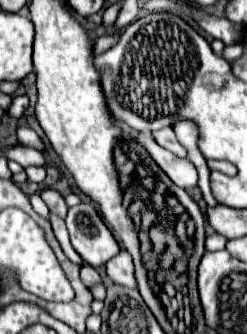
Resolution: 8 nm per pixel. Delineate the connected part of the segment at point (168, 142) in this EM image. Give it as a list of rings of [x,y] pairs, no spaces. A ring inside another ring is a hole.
[[[165,127],[165,129],[159,129],[159,131],[153,131],[153,139],[155,139],[161,147],[169,149],[171,153],[175,153],[177,157],[187,157],[187,149],[177,141],[177,137],[175,137],[175,133],[173,133],[171,127]]]

